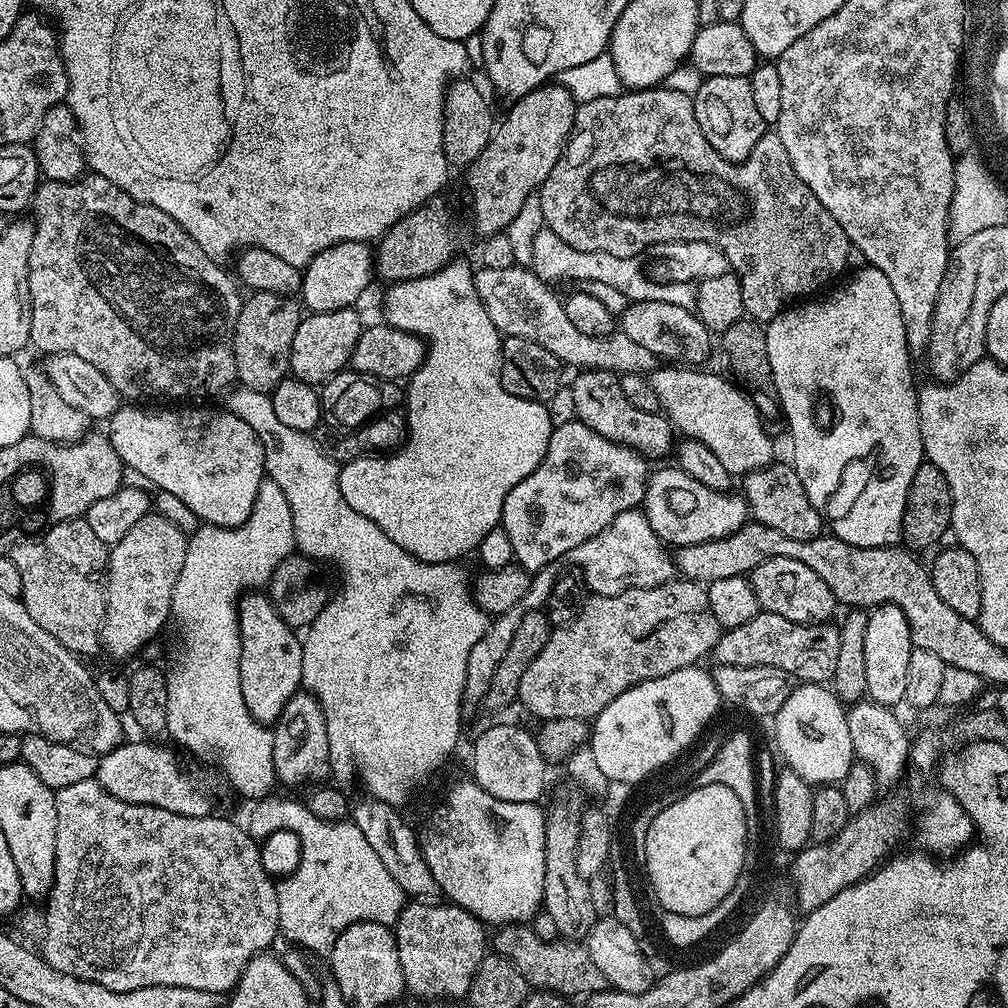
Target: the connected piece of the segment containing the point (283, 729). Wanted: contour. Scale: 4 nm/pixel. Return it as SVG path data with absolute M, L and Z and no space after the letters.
M301 690L295 692L294 695L286 702L286 706L282 710L282 714L277 718L274 727L272 728L272 741L274 742L274 770L276 771L276 779L281 785L283 784L308 784L311 780L314 782L324 782L332 776L332 763L330 762L330 742L328 741L328 735L326 734L326 718L322 714L322 708L319 702L316 701L316 697L307 690Z

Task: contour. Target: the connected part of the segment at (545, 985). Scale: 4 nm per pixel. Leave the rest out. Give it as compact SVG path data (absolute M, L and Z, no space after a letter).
M527 923L502 924L495 929L496 937L491 937L492 944L497 953L507 956L518 966L518 970L528 979L533 989L546 992L558 992L561 996L569 998L583 997L585 994L602 992L609 987L608 980L594 966L594 958L590 958L587 947L581 946L577 941L567 938L543 940Z

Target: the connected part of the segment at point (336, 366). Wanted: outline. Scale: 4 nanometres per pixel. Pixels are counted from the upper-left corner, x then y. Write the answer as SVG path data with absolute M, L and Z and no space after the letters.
M355 307L339 308L329 312L313 312L301 319L289 356L289 369L295 379L319 386L349 367L354 346L358 346L358 338L366 327L356 311Z

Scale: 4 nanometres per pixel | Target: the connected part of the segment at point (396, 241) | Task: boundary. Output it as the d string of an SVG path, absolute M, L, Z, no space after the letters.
M433 198L420 208L415 208L406 218L398 221L389 232L380 237L374 248L374 272L387 282L413 280L429 276L451 264L456 252L456 224L452 212L440 201Z

